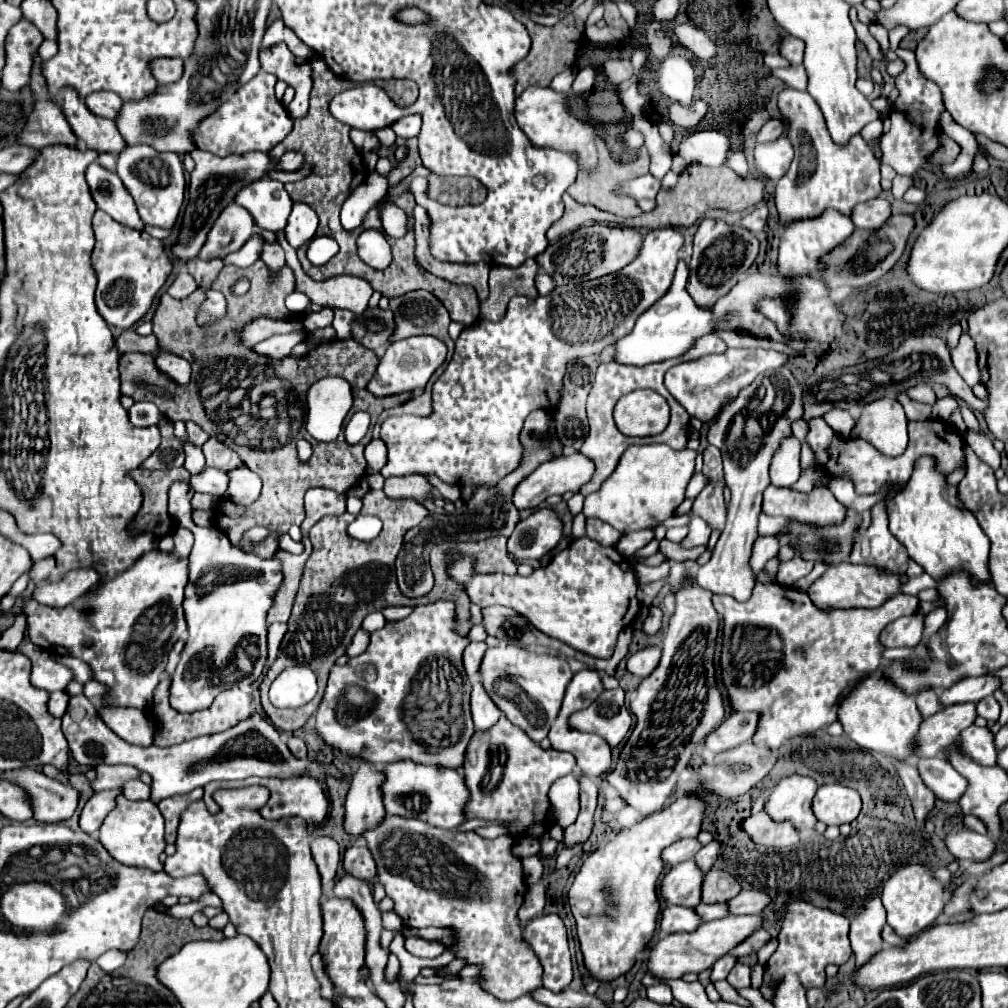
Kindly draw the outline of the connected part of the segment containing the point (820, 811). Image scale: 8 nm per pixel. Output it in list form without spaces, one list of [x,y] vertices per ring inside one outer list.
[[[840,784],[820,786],[812,802],[812,810],[816,812],[816,818],[826,822],[828,826],[830,824],[840,826],[856,820],[856,816],[860,814],[860,808],[862,808],[860,794]]]

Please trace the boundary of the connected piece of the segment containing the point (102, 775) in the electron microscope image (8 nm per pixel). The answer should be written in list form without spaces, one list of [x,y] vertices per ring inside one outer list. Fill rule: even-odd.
[[[102,764],[100,768],[96,768],[96,780],[92,782],[92,788],[94,788],[94,792],[112,790],[112,788],[120,788],[124,782],[134,780],[134,778],[140,778],[138,768]]]

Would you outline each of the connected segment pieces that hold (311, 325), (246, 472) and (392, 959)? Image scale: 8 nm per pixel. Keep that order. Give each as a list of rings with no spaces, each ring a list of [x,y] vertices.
[[[322,308],[320,312],[308,312],[308,316],[302,320],[302,324],[308,332],[312,332],[312,330],[318,330],[318,328],[330,326],[332,320],[334,320],[334,312],[330,308]]]
[[[242,466],[242,468],[236,468],[230,474],[230,486],[224,494],[226,500],[234,502],[234,504],[240,504],[240,506],[250,506],[252,502],[258,500],[260,496],[260,490],[262,490],[262,480],[260,476],[256,476],[250,468]]]
[[[389,954],[388,964],[386,964],[386,980],[388,980],[388,984],[394,984],[398,974],[400,974],[400,962],[398,962],[395,954]]]

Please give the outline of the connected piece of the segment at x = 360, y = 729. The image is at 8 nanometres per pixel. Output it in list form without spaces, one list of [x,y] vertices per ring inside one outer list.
[[[438,600],[426,606],[416,606],[410,616],[386,622],[380,632],[370,636],[370,646],[344,666],[334,666],[328,678],[324,700],[314,718],[314,730],[326,744],[342,754],[360,756],[374,764],[390,764],[404,758],[420,764],[440,764],[460,768],[466,746],[474,734],[470,716],[470,680],[464,672],[462,652],[470,644],[454,628],[456,606],[450,600]]]

